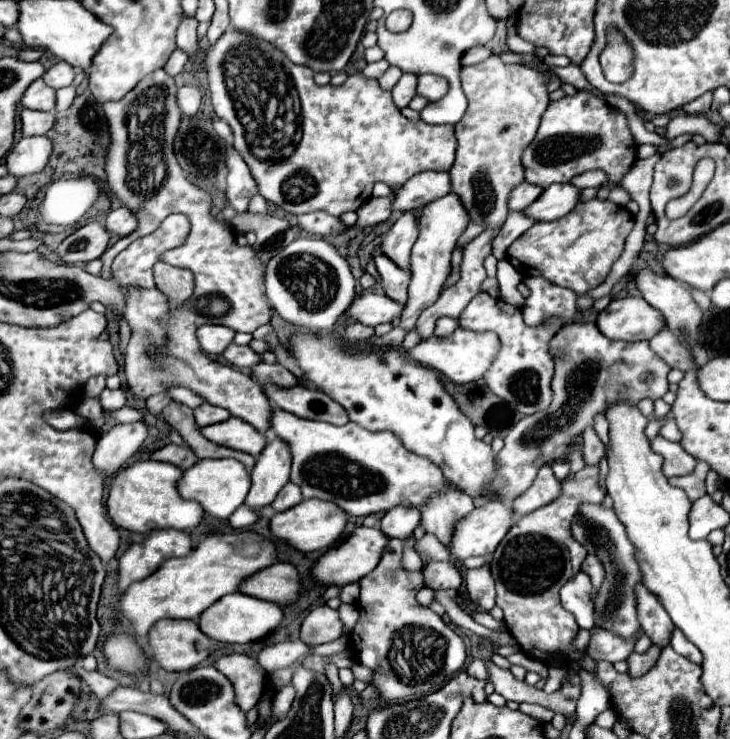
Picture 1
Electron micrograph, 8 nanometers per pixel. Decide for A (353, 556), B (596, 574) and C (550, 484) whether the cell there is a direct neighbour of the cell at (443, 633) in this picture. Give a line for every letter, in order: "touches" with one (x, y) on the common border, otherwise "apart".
A: touches (378, 562)
B: apart
C: apart

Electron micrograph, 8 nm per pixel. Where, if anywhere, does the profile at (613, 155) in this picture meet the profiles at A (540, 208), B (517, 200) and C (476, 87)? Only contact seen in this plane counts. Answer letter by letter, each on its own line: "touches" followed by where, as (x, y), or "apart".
A: touches (556, 182)
B: touches (534, 184)
C: touches (530, 142)

